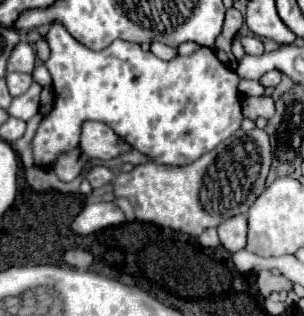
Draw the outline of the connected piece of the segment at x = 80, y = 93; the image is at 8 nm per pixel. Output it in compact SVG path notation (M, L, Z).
M51 24L47 36L45 36L51 58L45 62L47 70L53 78L53 90L55 90L55 104L53 110L41 120L31 148L33 148L33 160L39 168L51 168L55 160L63 154L69 154L79 146L79 134L81 126L87 120L97 120L107 126L113 126L113 130L129 142L135 150L147 154L157 164L191 164L205 152L211 152L219 142L229 138L235 130L239 130L243 114L241 114L241 102L239 102L239 76L225 68L217 56L209 48L201 48L199 52L191 56L175 56L169 62L159 60L151 52L141 50L139 44L117 40L105 50L89 50L83 44L79 44L63 24Z

